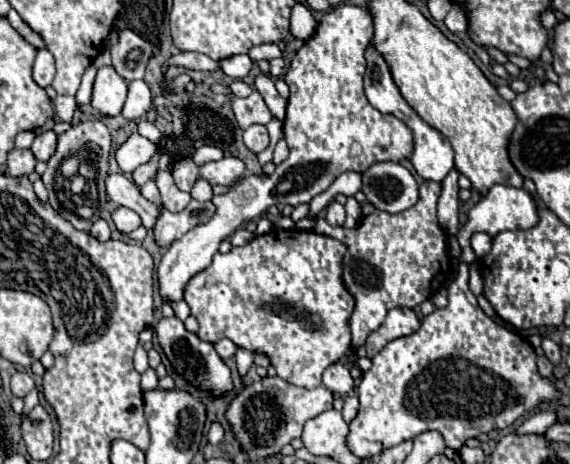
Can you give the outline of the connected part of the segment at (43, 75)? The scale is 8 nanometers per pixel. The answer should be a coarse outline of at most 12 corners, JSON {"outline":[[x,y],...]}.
{"outline":[[38,50],[34,80],[42,88],[50,86],[56,74],[54,56]]}

